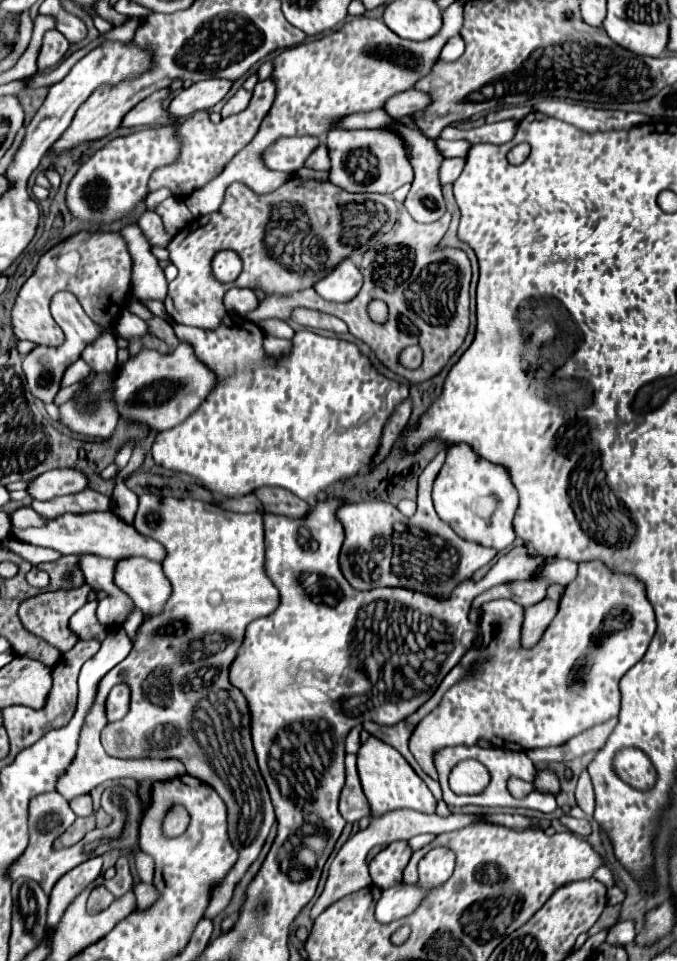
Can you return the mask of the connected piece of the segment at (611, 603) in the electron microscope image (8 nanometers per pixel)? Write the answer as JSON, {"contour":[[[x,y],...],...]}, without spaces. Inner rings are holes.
{"contour":[[[592,560],[592,562],[582,562],[578,564],[578,574],[576,578],[564,588],[564,594],[560,598],[560,610],[552,620],[552,626],[548,626],[544,638],[540,640],[540,644],[536,644],[532,649],[524,649],[521,646],[521,628],[524,619],[523,607],[516,604],[512,600],[492,600],[488,604],[483,604],[480,607],[482,618],[480,618],[480,630],[482,630],[482,644],[478,648],[472,648],[464,658],[462,658],[462,666],[474,666],[474,672],[464,678],[462,682],[458,682],[456,686],[452,686],[448,690],[448,694],[444,694],[440,706],[436,710],[432,710],[432,714],[428,714],[428,718],[424,718],[424,722],[420,722],[420,726],[416,726],[412,738],[410,738],[410,750],[414,754],[414,758],[418,760],[418,764],[422,766],[422,770],[438,780],[438,772],[434,766],[434,754],[446,746],[474,746],[480,738],[486,738],[488,742],[492,742],[496,748],[506,748],[506,750],[514,750],[514,744],[520,750],[532,750],[532,748],[546,748],[546,746],[560,746],[564,742],[568,742],[570,738],[574,738],[576,734],[580,734],[582,730],[588,730],[596,724],[602,724],[614,716],[618,716],[620,712],[620,690],[618,690],[618,682],[620,678],[636,664],[642,660],[642,656],[648,650],[648,644],[656,632],[656,618],[654,618],[654,610],[650,600],[646,598],[646,590],[644,590],[644,582],[638,580],[632,574],[616,574],[612,572],[604,562]]]}

